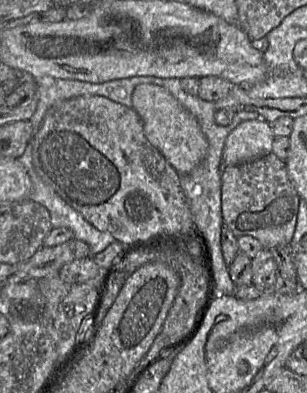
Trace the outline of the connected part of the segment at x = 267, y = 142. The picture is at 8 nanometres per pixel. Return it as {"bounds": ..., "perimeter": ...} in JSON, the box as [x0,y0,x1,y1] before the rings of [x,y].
{"bounds":[222,120,275,167],"perimeter":[[[265,120],[241,122],[227,136],[222,154],[224,167],[253,161],[272,153],[275,137],[272,125]]]}

